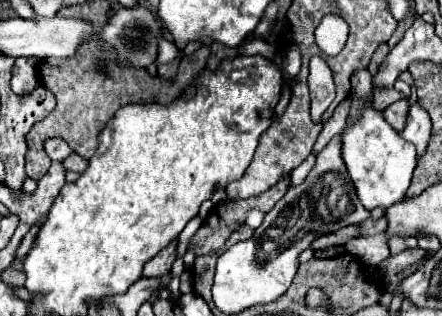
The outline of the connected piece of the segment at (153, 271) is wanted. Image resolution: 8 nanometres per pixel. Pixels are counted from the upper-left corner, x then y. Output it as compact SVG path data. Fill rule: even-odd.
M174 239L168 247L164 247L156 257L152 257L146 265L144 265L144 271L142 271L142 277L162 277L164 273L170 271L172 267L172 261L176 259L176 245L178 241Z

